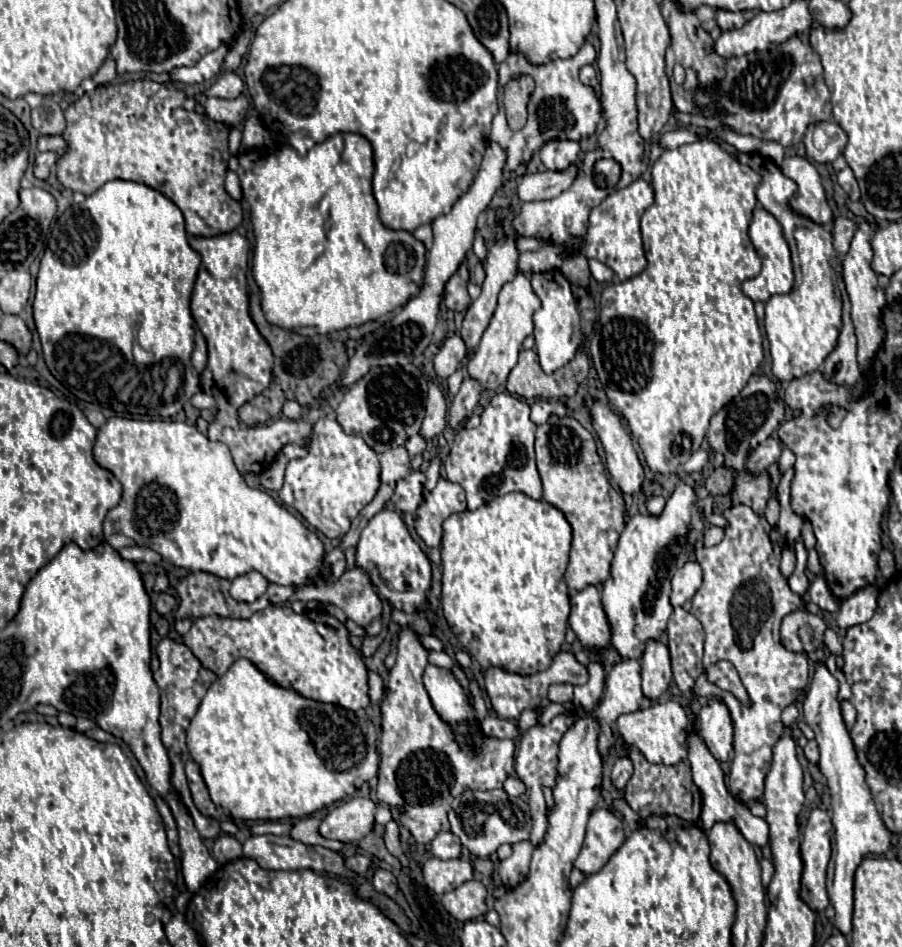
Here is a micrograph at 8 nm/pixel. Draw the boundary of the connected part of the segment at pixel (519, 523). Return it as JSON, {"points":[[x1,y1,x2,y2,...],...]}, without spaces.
{"points":[[512,492,512,494,506,494,502,498,494,498,486,504,482,504,480,508,476,508,474,512,464,510,460,514,452,514,444,522,444,536,442,536,442,610,444,610,444,618,446,618,448,626,452,628,454,636,458,638,460,646,466,652,470,652,470,656,480,664,482,670,486,670,490,666,498,666,498,668,504,668,506,672,536,674,536,672,546,670,550,666,552,658,560,652,560,648,564,644,566,626,568,626,568,614,570,614,568,586,564,582,564,570,568,566,570,540,572,540,572,528,558,508,554,508,542,500,532,500,520,492]]}

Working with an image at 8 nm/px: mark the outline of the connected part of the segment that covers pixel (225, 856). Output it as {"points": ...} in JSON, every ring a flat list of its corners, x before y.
{"points":[[222,834,220,838,216,838,212,854,220,864,226,864,226,862,232,862,232,860,242,856,242,844,236,838]]}

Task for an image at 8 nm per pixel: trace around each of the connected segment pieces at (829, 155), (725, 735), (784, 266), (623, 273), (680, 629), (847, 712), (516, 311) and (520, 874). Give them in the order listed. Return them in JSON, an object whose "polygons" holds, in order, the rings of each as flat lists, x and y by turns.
{"polygons":[[[820,122,820,126,826,130,826,134,830,136,830,142,824,150,818,150,814,148,812,144,812,126,808,128,806,136,804,136,804,146,806,146,806,152,810,158,814,158,816,162,832,162,836,160,842,152,844,152,844,144,846,144,846,132,834,124,834,122]],[[710,698,696,718,698,734,718,762,726,762,732,752,732,720,726,704,718,698]],[[758,206,752,212,752,222,750,222,750,232,748,234,750,234,750,240,752,240,754,248,756,248,756,254,762,260,762,270,752,280,744,280,744,284,742,284,744,294,748,298,752,298,754,302,756,300,766,302,774,294,788,294,792,290,792,286,794,286,794,274,792,274,790,250,788,250,788,244,784,240,780,222,770,212,766,212,762,206]],[[644,178,634,180,626,188,616,188,590,212,588,232,582,240,580,252,586,258,596,258,610,266,620,280,628,280,646,268,646,256,640,238,640,216,654,202,654,188]],[[674,608,668,620,668,648,680,692,692,690,696,678,702,674,702,644,702,624,684,608]],[[844,700,844,702,842,702,842,716,844,716,846,728,850,730,850,728,854,726,854,722,856,722,856,708,854,708,848,700]],[[518,272,512,282,502,286,502,290,498,294,498,306,494,310,494,316,488,322,480,344,478,344,474,356,468,360,468,366,466,366,468,374,472,378,478,378,484,388,494,390,494,388,498,388,500,384,506,382,510,370,518,362,518,352,520,352,524,338,528,334,532,334,532,330,534,330,532,314,538,308,540,308,540,298,534,294,530,280,522,272]],[[524,840,524,844,512,844,512,854,500,862,500,880,506,888,514,888,520,878,524,878,528,874,528,866,530,866,530,858,532,858,532,842]]]}

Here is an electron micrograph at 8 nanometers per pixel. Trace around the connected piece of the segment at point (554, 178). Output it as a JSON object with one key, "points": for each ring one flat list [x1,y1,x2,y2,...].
{"points":[[570,164,566,170,556,170,556,172,546,170,536,174,526,174,518,184,518,196,522,202,554,198,572,186,572,180,578,176,578,170,580,164]]}

